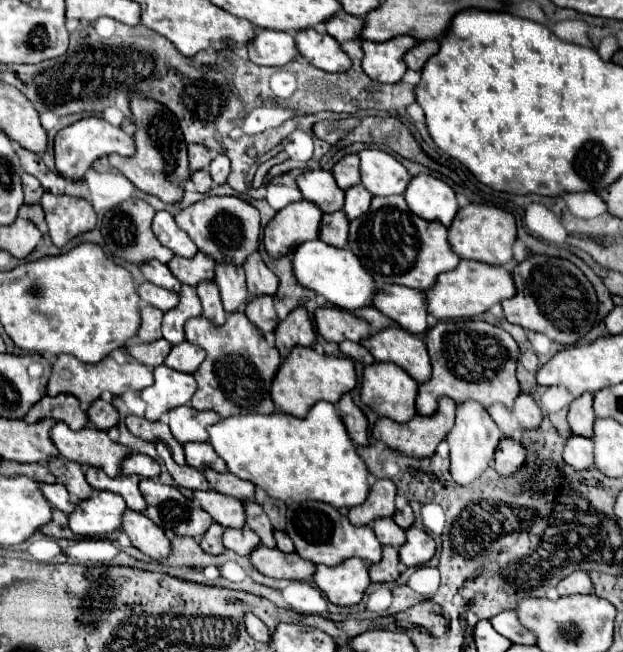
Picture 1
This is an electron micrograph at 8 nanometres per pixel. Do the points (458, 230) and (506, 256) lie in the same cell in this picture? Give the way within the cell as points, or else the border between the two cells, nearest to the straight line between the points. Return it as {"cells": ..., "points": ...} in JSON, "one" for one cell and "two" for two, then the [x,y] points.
{"cells":"one","points":[[479,245]]}

